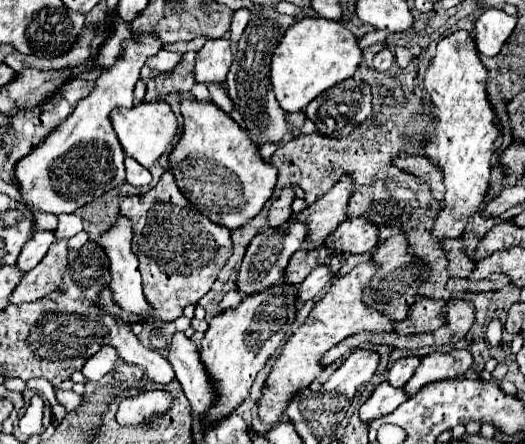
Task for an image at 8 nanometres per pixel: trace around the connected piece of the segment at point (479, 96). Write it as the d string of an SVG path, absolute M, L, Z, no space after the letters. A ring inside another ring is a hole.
M456 30L438 42L436 56L430 60L424 76L424 88L432 96L438 126L430 128L430 140L422 154L442 168L446 184L446 198L432 230L438 240L462 236L490 188L492 154L502 144L502 128L486 92L486 78L488 68L482 64L474 48L474 36L468 30Z

